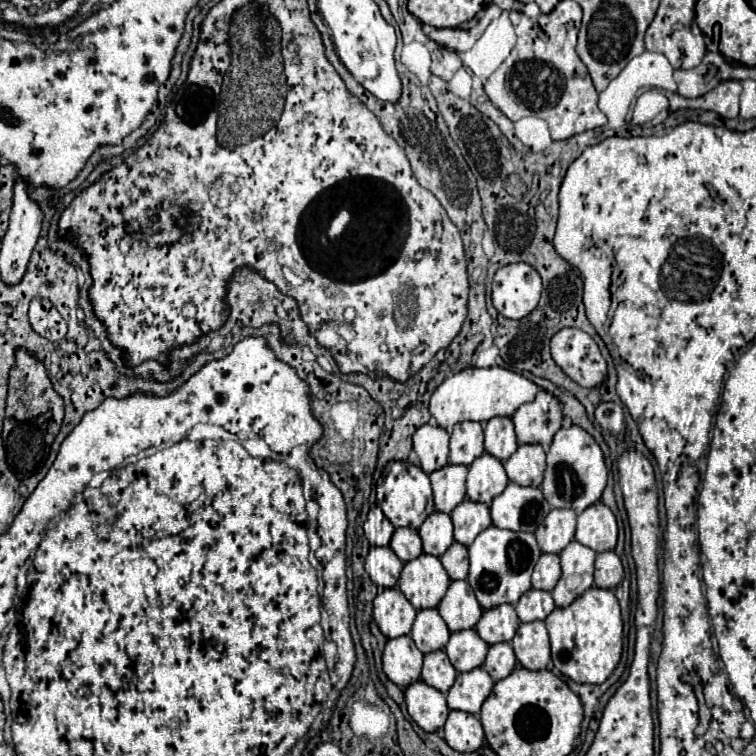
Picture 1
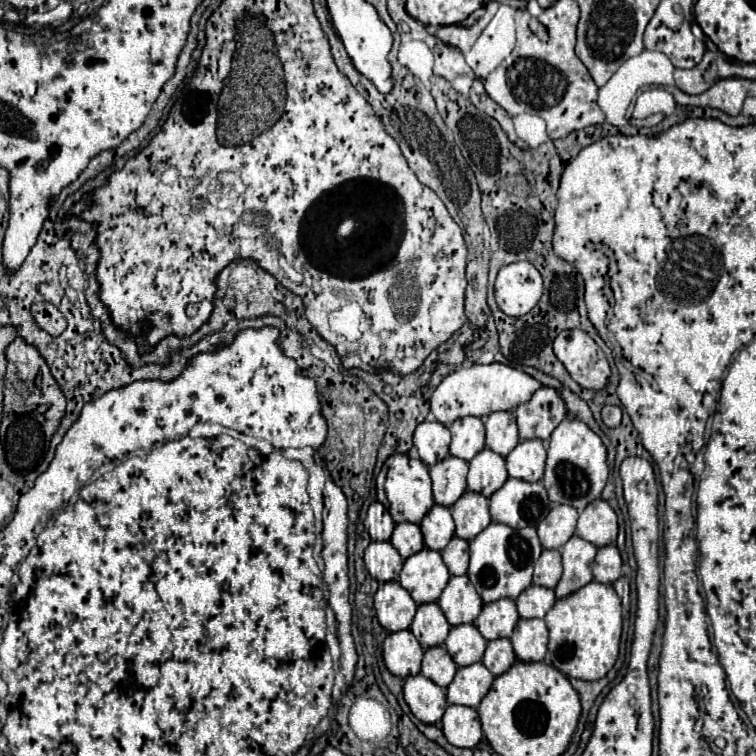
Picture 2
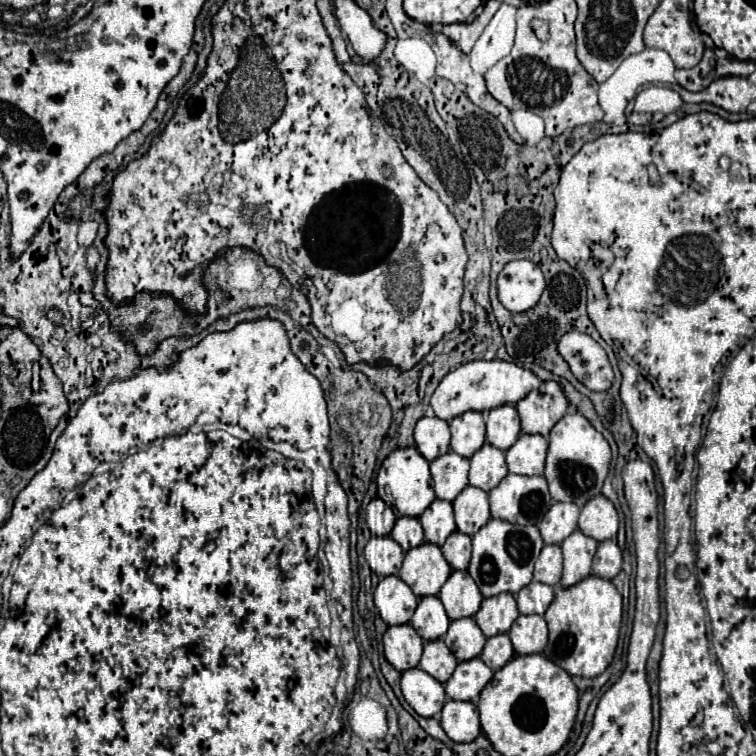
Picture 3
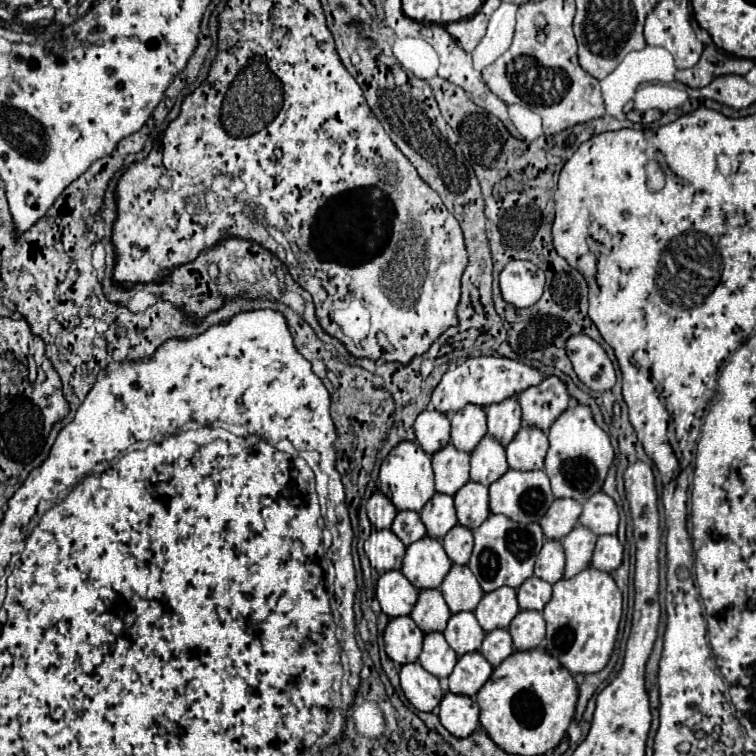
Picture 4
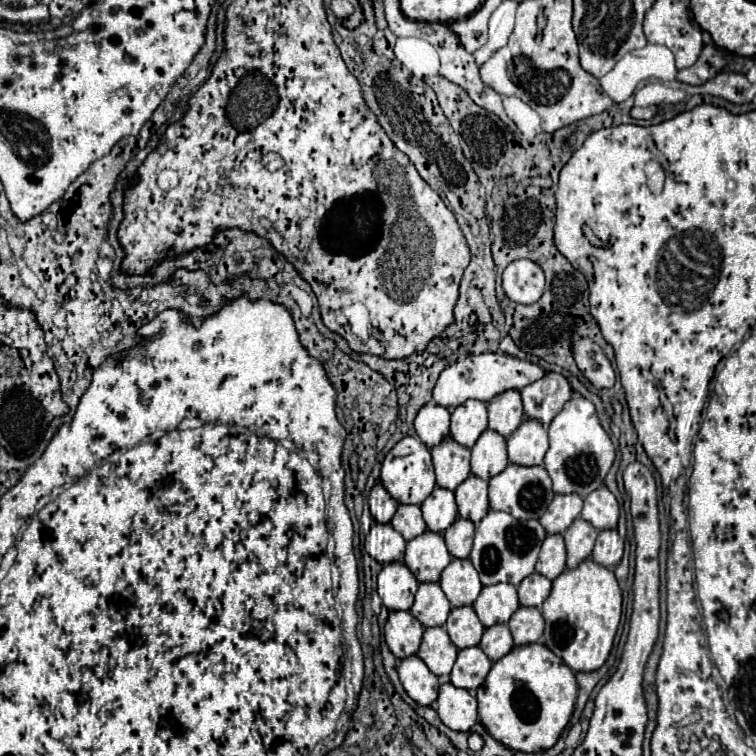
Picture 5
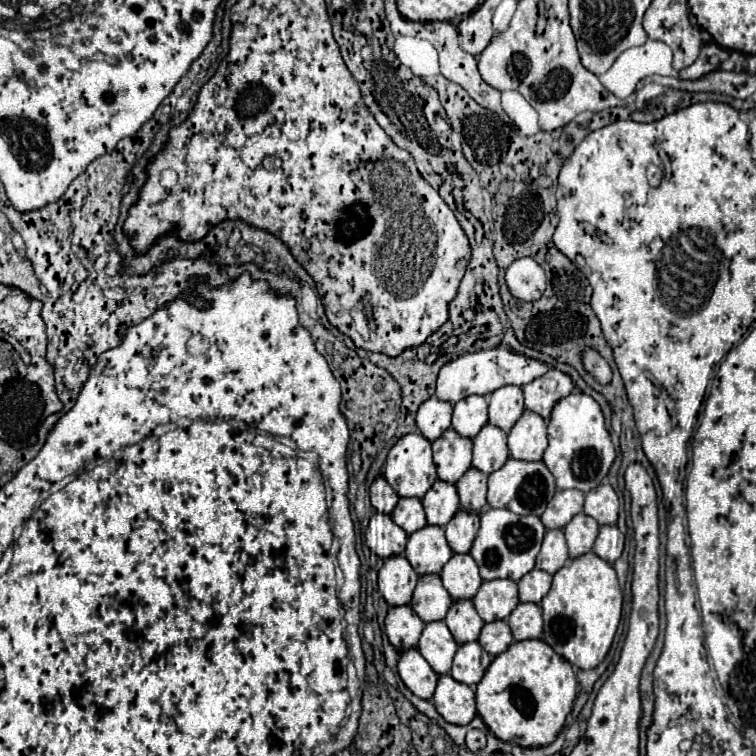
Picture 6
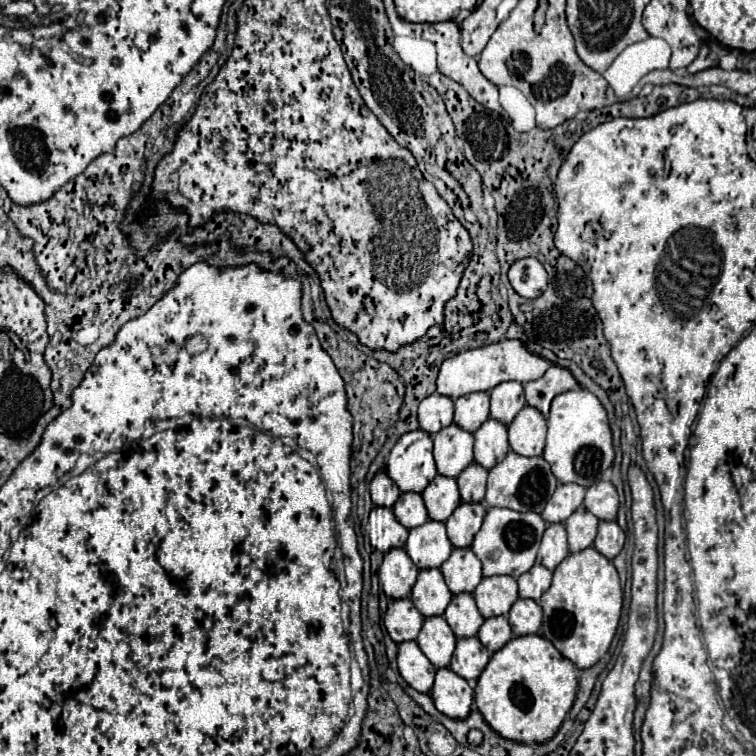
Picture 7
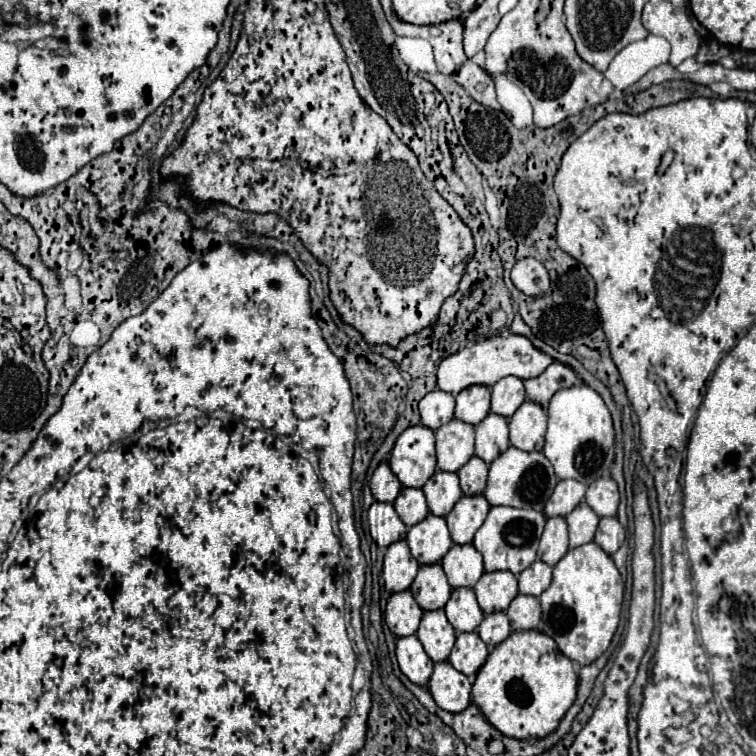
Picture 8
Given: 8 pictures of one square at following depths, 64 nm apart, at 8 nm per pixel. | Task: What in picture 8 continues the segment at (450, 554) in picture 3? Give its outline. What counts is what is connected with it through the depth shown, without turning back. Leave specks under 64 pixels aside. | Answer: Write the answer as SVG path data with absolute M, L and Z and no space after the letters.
M482 494L462 496L454 504L454 508L446 514L446 522L448 522L448 530L450 530L452 540L456 544L472 542L472 536L482 526L488 510L490 510L490 504Z

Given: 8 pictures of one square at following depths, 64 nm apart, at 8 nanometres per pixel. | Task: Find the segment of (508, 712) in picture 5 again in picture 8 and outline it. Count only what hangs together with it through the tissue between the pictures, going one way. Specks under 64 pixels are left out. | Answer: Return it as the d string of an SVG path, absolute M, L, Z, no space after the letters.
M522 630L512 632L488 654L486 662L476 672L472 702L494 728L504 732L504 736L528 740L548 736L548 732L556 728L564 712L576 700L576 684L578 674L574 662L558 652L556 642L544 632Z

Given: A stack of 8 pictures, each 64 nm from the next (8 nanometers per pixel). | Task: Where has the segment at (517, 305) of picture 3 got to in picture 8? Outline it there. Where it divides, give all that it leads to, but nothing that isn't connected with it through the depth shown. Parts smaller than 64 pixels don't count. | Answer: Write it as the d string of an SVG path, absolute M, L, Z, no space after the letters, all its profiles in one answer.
M532 258L516 262L512 268L512 282L526 296L542 296L550 288L548 270L542 266L542 262Z

